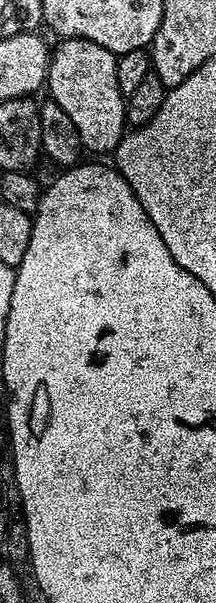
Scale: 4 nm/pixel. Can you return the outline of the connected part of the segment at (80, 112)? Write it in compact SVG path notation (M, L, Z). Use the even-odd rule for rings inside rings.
M69 37L59 42L60 46L53 48L50 53L50 60L48 63L48 80L46 82L46 89L49 89L51 100L58 103L58 107L62 107L62 111L66 111L66 115L70 115L70 123L74 123L74 127L80 136L81 146L85 150L88 149L92 153L108 153L111 154L120 145L120 140L124 138L126 132L126 97L125 94L120 92L118 87L118 71L116 70L117 54L106 51L106 47L102 47L98 43L90 43L81 37Z

